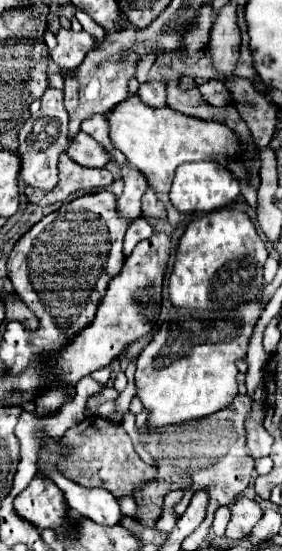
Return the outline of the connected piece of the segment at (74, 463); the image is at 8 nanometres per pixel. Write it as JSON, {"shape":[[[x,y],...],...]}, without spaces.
{"shape":[[[100,415],[86,417],[82,423],[70,427],[64,433],[64,443],[72,447],[68,455],[46,455],[42,451],[38,455],[38,461],[48,461],[56,465],[68,479],[72,479],[82,487],[88,487],[88,489],[98,487],[98,489],[108,489],[116,497],[124,497],[124,495],[132,497],[136,489],[142,489],[146,483],[150,483],[156,477],[156,467],[146,465],[138,457],[122,423],[110,421],[106,417],[100,417]]]}

